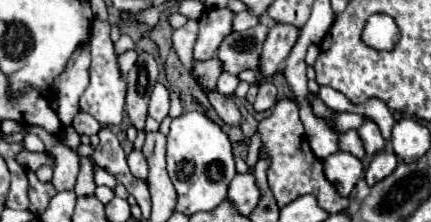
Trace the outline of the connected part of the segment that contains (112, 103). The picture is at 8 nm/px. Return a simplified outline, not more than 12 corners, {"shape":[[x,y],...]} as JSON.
{"shape":[[110,22],[90,32],[90,84],[80,110],[120,124],[126,82],[110,40]]}

